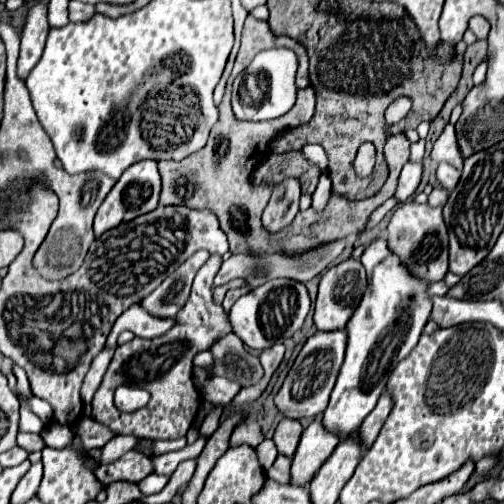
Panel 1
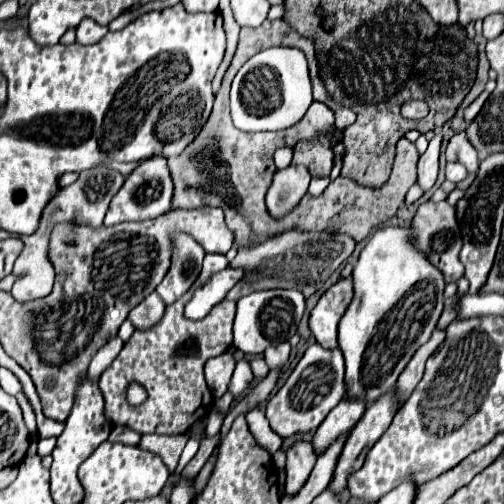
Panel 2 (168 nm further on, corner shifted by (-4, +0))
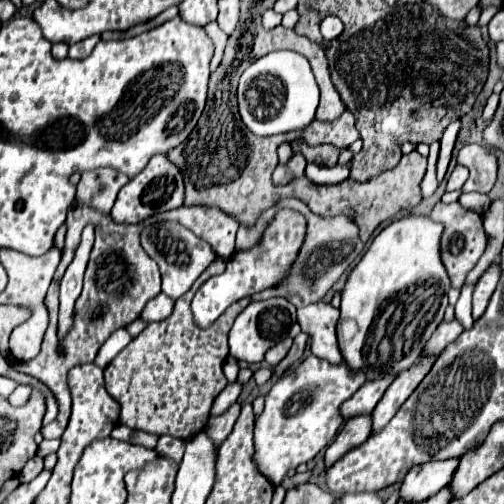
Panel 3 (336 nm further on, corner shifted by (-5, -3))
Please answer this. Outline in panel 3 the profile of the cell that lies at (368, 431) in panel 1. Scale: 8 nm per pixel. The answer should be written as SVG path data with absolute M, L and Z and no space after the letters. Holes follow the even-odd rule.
M452 319L452 321L448 321L448 323L442 321L442 323L438 325L438 329L434 331L434 335L430 337L430 341L426 343L424 353L432 353L432 355L442 353L444 347L446 347L448 343L456 341L462 331L464 331L464 329L462 329L462 325L460 325L458 319Z

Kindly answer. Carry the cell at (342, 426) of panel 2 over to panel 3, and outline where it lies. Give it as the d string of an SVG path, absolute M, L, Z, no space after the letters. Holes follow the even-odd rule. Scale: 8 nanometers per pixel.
M384 375L382 379L376 381L366 381L342 407L344 419L350 419L352 415L362 415L362 413L372 413L372 409L378 405L382 399L384 391L390 387L396 375Z

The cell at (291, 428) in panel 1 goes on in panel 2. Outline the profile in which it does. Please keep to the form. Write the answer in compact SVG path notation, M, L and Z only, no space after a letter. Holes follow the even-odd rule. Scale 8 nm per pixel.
M297 440L293 446L287 448L287 484L285 492L299 492L299 488L305 484L307 476L311 474L311 468L317 460L317 454L311 448L311 442Z

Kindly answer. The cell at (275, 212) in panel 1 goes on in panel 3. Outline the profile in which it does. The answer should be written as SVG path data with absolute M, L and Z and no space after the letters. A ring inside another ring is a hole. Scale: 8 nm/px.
M294 153L288 163L284 163L284 165L280 163L276 167L274 177L272 177L274 185L284 185L284 183L290 183L296 177L302 177L304 175L304 167L306 167L306 159L300 153Z

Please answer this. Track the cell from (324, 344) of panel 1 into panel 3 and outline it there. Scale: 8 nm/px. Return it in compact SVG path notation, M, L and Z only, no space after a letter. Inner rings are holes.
M308 355L292 373L284 373L268 391L266 407L256 419L254 429L254 461L270 483L280 485L290 469L314 459L332 443L344 419L340 405L352 397L366 381L364 371L350 371L346 363L332 365Z

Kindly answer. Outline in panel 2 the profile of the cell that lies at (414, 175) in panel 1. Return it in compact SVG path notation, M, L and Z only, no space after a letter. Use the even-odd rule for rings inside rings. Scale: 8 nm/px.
M435 130L435 136L429 140L429 148L425 154L421 154L419 164L417 164L417 184L423 190L429 190L435 180L437 180L437 172L439 172L439 148L441 148L441 132Z

